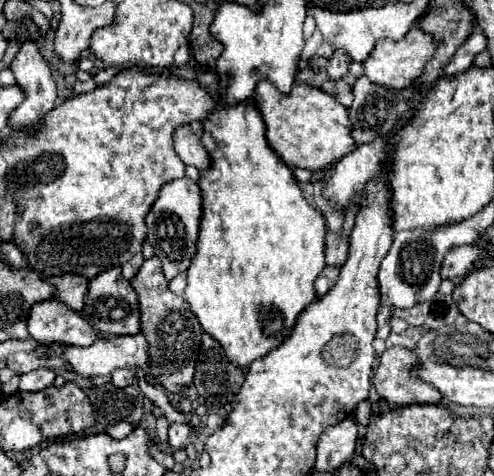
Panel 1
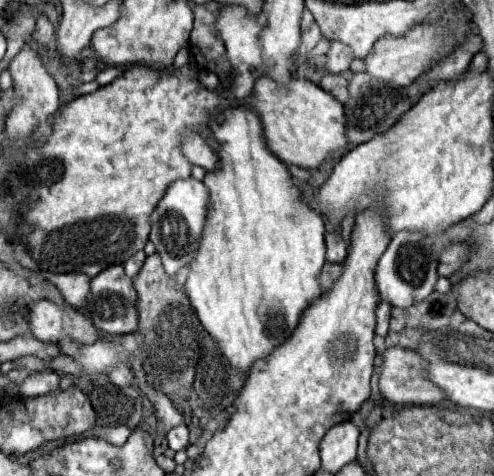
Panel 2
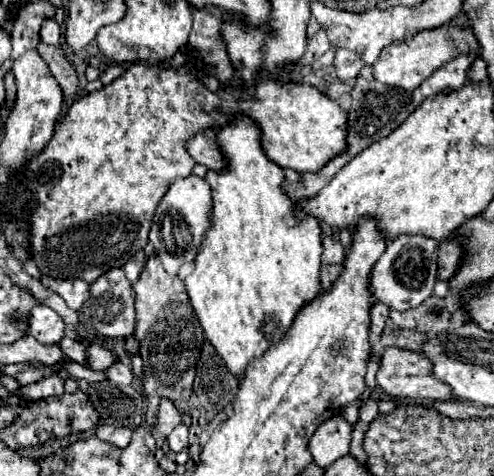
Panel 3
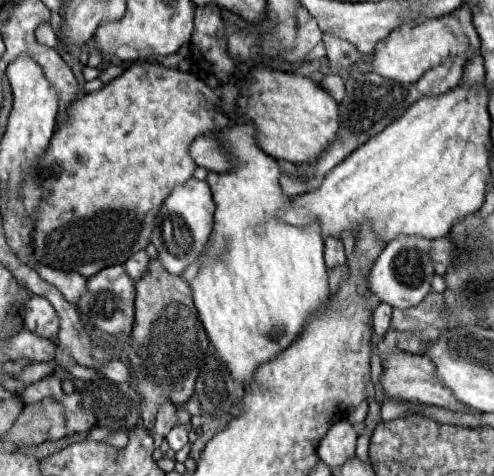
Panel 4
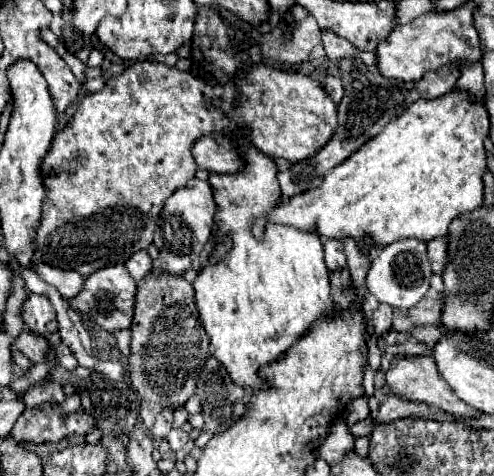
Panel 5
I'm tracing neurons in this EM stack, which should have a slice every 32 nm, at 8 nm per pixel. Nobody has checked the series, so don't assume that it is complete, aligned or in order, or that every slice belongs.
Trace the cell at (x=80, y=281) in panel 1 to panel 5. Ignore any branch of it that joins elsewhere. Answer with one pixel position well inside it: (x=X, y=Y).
(x=70, y=284)

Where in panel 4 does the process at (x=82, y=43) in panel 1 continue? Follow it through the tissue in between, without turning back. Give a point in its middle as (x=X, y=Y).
(x=85, y=14)

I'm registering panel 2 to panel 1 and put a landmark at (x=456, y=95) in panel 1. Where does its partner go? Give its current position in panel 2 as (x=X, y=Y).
(x=455, y=94)

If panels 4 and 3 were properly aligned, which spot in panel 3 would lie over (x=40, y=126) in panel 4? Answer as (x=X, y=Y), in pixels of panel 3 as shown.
(x=41, y=127)

